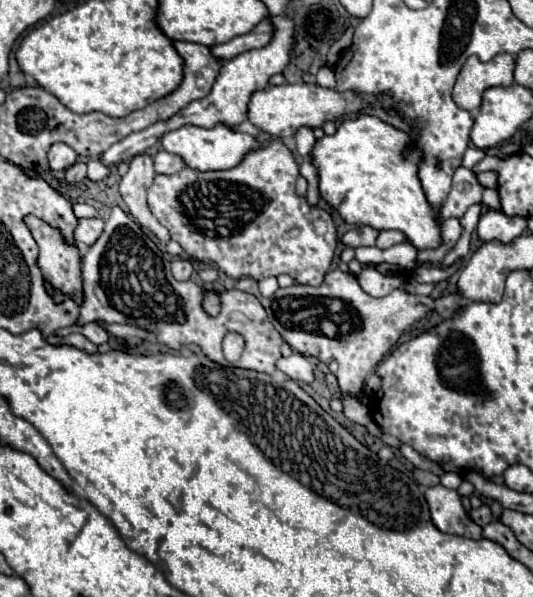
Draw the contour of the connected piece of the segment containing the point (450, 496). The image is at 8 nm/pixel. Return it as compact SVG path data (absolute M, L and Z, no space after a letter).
M435 485L425 491L425 499L431 511L431 519L439 531L453 535L465 533L467 513L463 509L461 495L457 491L447 489L443 485Z

